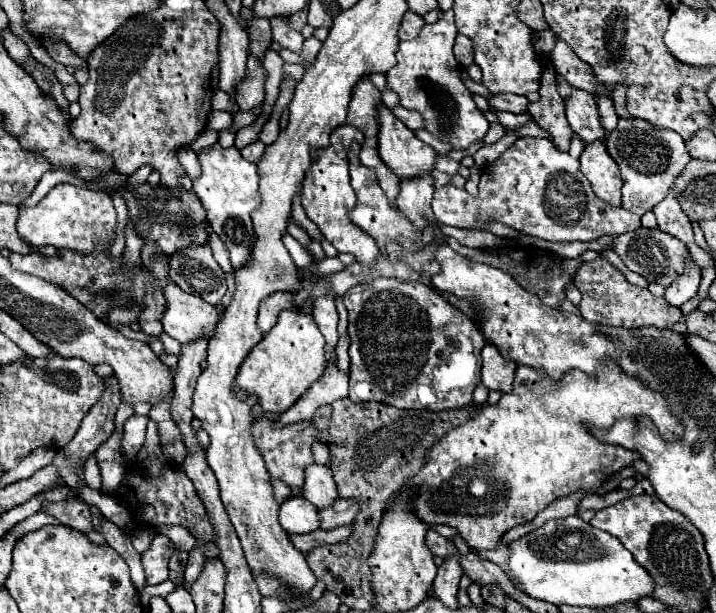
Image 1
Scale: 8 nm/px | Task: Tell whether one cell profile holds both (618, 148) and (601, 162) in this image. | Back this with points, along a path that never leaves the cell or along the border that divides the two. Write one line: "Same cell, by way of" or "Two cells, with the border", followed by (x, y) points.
Two cells, with the border (604, 140), (609, 155), (619, 166), (622, 179), (620, 206)

